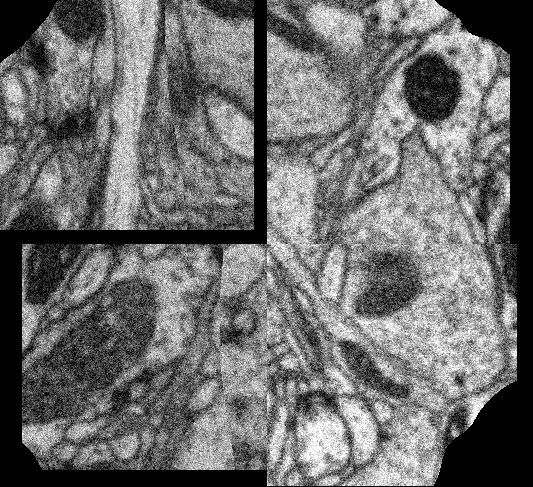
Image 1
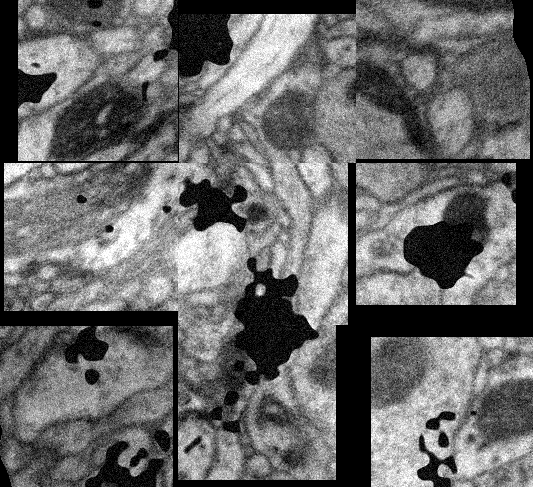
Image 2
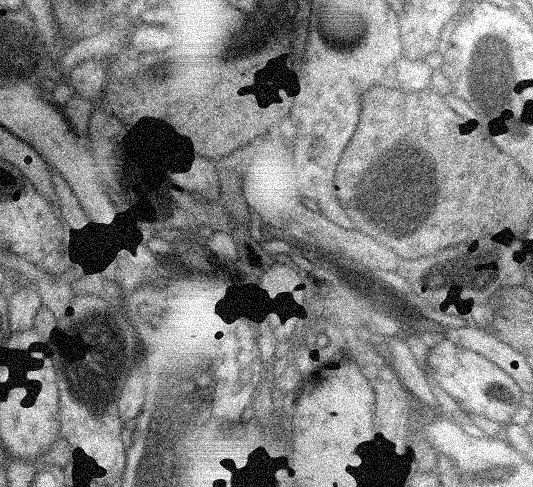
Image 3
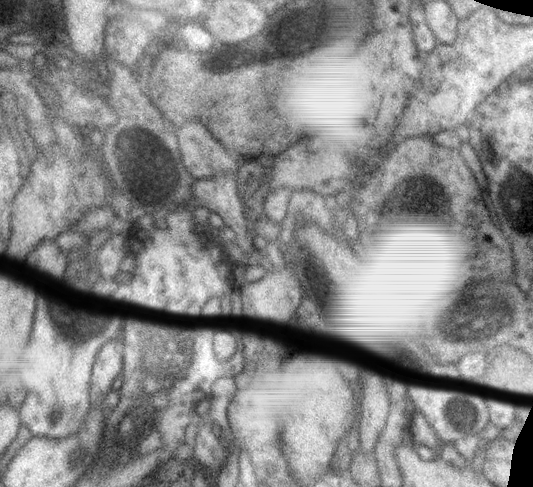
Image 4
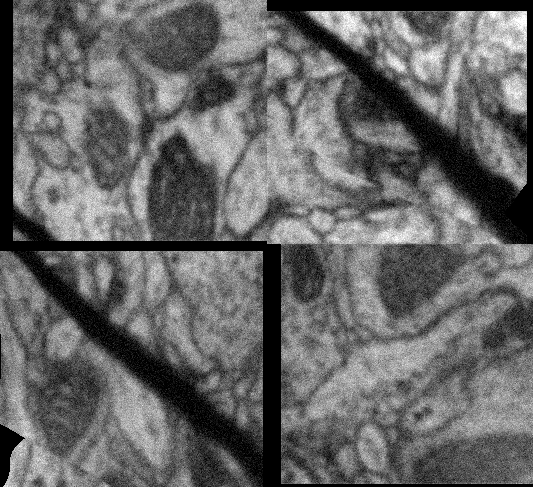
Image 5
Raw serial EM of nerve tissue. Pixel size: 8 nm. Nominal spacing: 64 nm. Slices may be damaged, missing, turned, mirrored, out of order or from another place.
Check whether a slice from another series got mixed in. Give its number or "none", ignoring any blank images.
none

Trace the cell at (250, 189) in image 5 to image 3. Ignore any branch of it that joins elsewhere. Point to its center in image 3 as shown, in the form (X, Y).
(27, 416)

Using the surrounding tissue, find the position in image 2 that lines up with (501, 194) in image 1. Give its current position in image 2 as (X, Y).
(519, 367)

